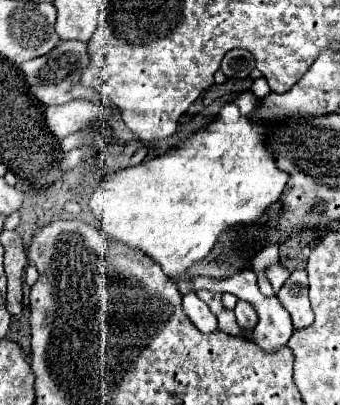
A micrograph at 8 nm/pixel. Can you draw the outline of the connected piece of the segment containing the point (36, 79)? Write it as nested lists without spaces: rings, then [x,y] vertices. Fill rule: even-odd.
[[[65,40],[59,42],[51,52],[31,58],[23,64],[17,64],[17,68],[21,70],[31,94],[43,104],[43,106],[51,106],[51,104],[65,104],[69,100],[75,98],[83,98],[83,100],[91,100],[91,102],[99,102],[101,94],[95,94],[93,90],[87,90],[81,86],[81,74],[83,70],[89,66],[91,58],[89,58],[89,50],[85,42],[75,42],[75,40]]]

